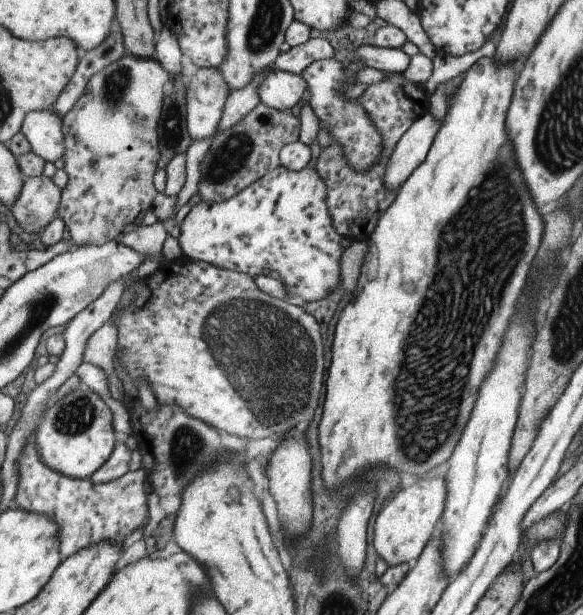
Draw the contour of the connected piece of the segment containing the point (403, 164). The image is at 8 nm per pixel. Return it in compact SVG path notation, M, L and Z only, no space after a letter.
M428 114L416 121L395 150L385 177L385 187L400 190L412 173L426 160L443 120Z

